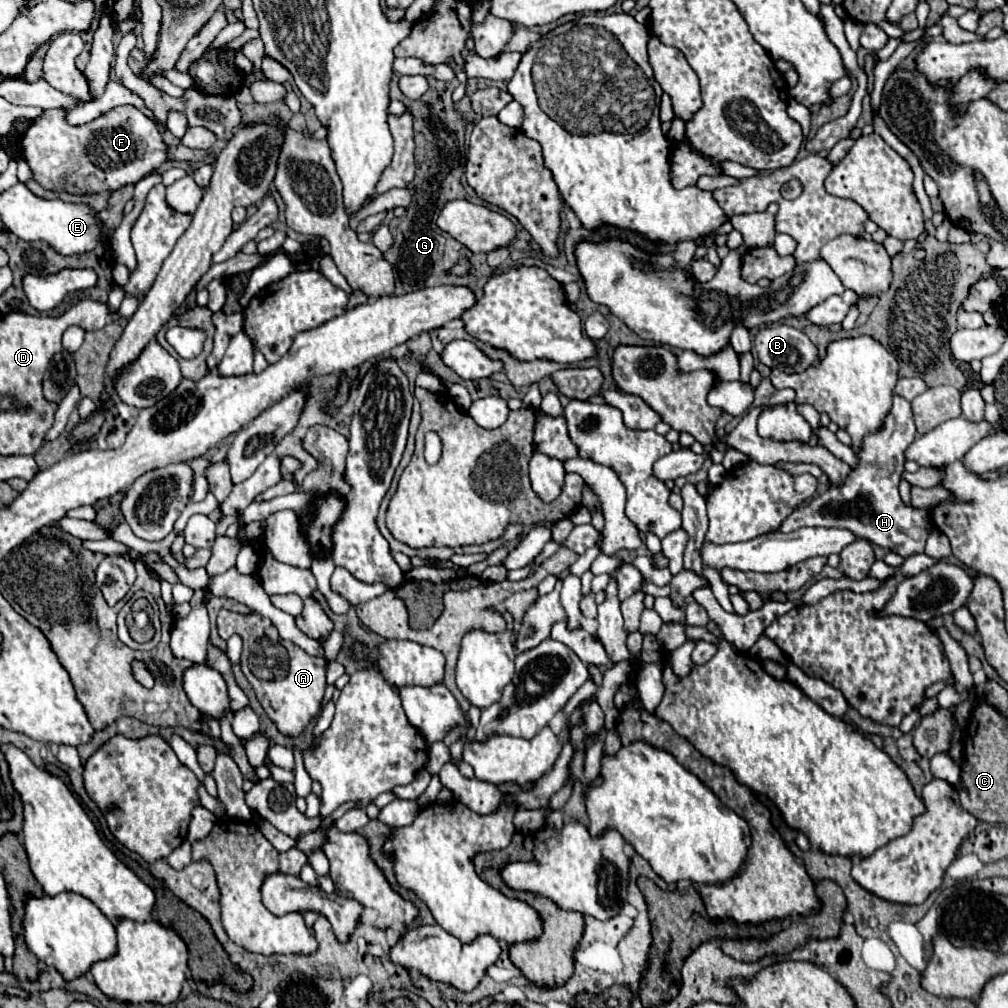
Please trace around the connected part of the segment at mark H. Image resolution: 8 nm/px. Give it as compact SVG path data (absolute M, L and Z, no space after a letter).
M895 395L893 409L885 421L885 427L879 433L865 437L863 441L859 453L859 467L851 471L851 475L845 479L841 487L829 487L825 493L817 495L807 507L795 509L779 525L777 531L791 533L801 527L841 527L853 531L859 539L867 539L879 547L895 551L903 559L915 553L923 553L925 541L929 537L929 511L903 505L897 491L905 463L903 453L913 443L915 435L917 433L911 403L901 395Z

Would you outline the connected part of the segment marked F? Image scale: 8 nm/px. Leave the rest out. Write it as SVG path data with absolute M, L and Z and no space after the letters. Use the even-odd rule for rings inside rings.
M131 105L111 109L107 115L73 127L65 119L65 109L47 109L23 137L23 157L31 165L33 179L45 189L69 193L103 193L135 185L141 177L159 169L165 161L197 161L215 163L213 149L195 151L185 145L165 145L157 125Z

